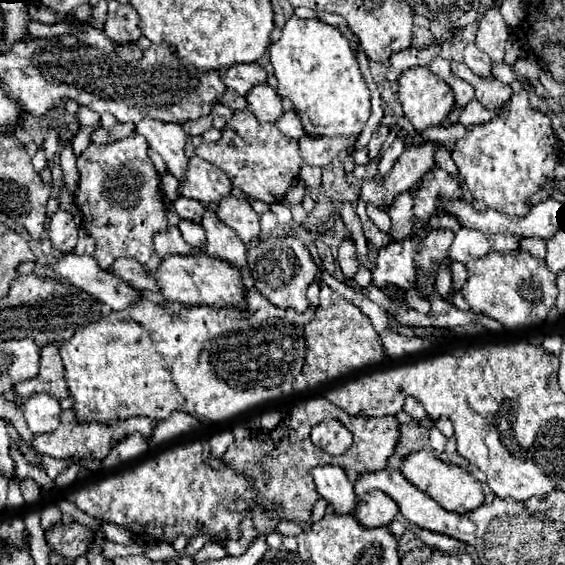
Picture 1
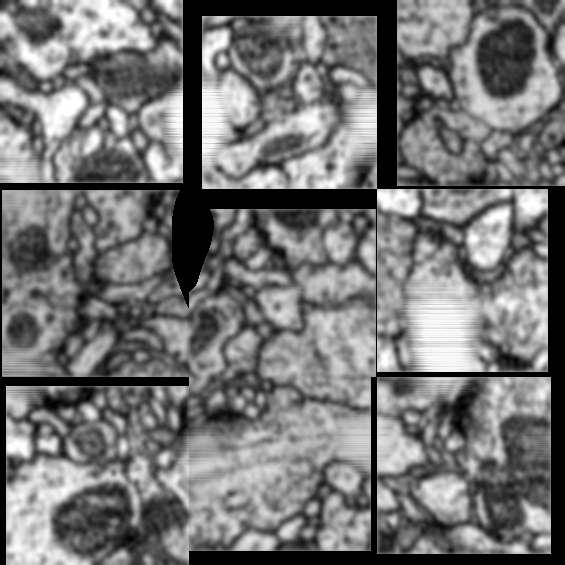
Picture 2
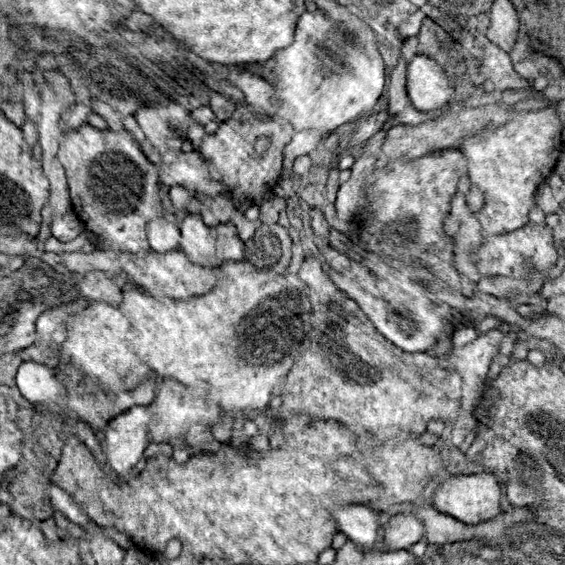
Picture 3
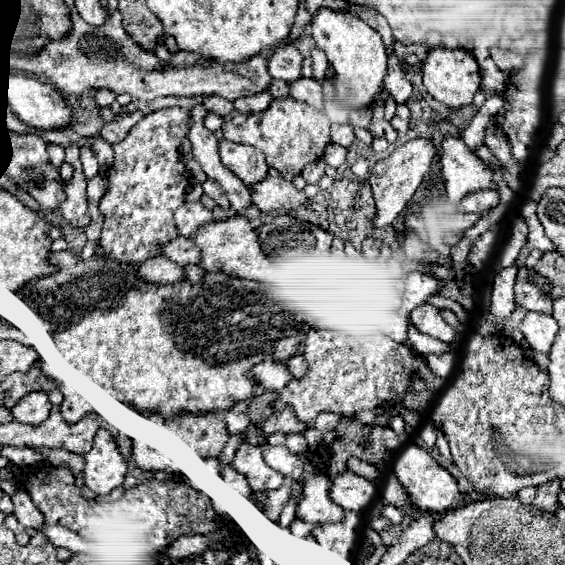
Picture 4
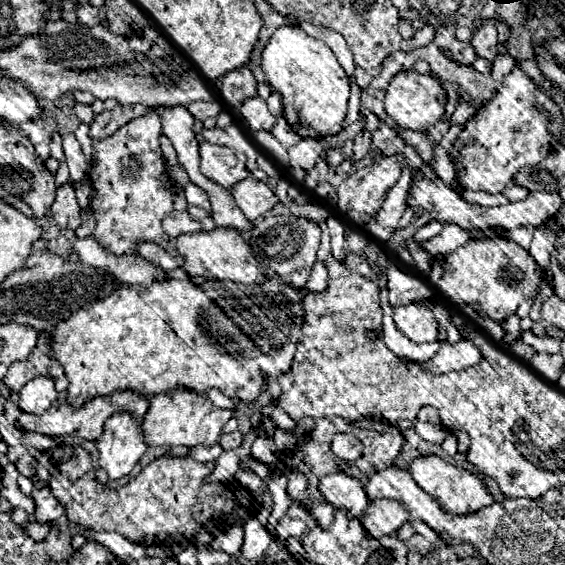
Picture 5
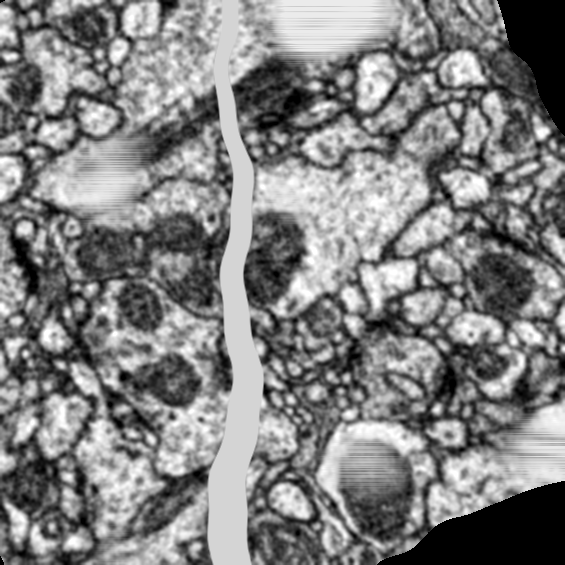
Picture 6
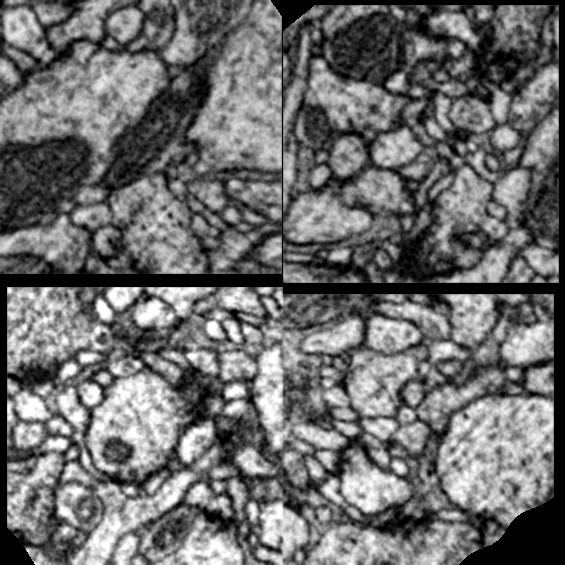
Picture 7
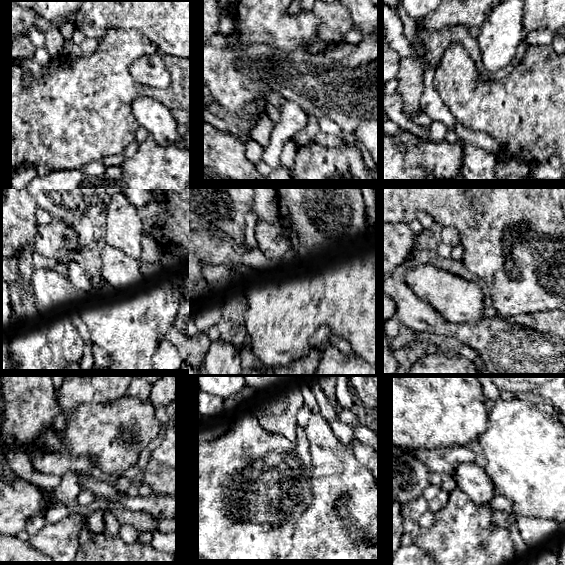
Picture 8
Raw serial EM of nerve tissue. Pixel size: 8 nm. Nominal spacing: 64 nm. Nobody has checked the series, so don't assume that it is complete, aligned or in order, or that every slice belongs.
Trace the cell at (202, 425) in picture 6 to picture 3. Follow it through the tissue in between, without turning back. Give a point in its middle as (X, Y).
(404, 250)

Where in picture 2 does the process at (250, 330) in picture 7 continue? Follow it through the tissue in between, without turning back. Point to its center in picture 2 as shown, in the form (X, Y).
(147, 416)

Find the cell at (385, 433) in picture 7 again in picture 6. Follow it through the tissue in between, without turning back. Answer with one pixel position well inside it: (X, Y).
(449, 432)

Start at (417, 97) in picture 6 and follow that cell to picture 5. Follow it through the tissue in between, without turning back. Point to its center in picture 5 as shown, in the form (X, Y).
(87, 422)

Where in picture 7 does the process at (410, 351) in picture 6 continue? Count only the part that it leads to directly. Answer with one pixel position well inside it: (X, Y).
(373, 379)

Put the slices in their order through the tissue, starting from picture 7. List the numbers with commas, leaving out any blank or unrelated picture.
7, 4, 5, 1, 8, 3, 2, 6

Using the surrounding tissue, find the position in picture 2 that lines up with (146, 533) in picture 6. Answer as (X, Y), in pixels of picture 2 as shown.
(330, 126)

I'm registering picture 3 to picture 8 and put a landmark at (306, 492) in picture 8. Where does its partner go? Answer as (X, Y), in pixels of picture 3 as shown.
(297, 326)

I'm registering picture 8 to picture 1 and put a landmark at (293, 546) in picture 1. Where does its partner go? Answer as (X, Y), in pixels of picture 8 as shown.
(112, 171)

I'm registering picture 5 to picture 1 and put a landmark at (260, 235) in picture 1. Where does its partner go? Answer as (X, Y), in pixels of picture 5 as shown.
(268, 211)

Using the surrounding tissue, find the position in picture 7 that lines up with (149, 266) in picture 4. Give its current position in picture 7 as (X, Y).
(115, 185)

